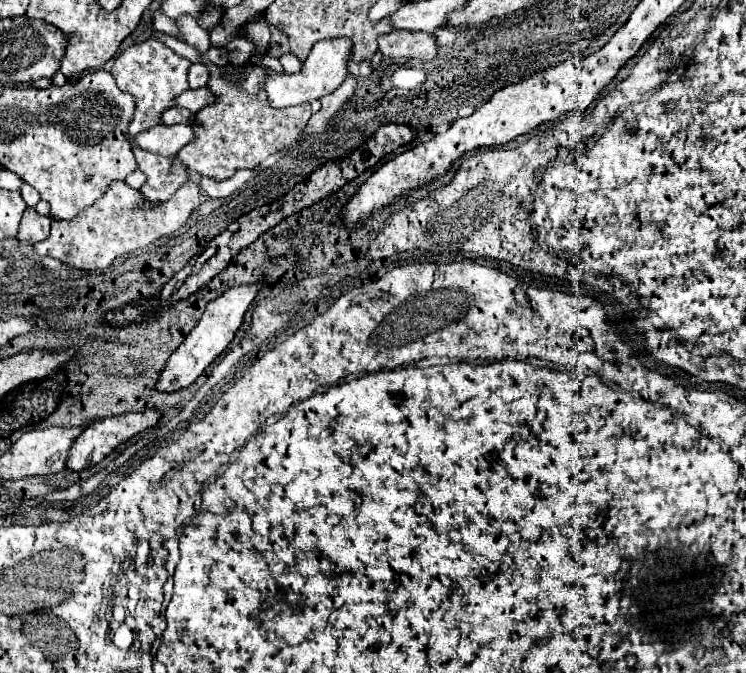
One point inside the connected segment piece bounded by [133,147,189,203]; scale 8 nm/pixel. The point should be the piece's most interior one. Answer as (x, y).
(164, 176)

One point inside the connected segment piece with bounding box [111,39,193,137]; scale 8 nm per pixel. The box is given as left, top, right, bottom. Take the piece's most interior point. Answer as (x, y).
(154, 74)

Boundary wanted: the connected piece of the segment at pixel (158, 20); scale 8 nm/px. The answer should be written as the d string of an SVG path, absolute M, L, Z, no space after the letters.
M155 11L153 13L153 27L167 33L167 35L175 35L177 37L177 25L175 25L175 19L169 19L165 17L161 11Z

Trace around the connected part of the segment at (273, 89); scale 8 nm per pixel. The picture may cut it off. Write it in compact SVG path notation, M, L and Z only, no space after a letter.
M347 37L341 39L329 39L329 41L317 41L317 45L313 45L309 57L303 61L303 67L299 73L293 75L279 75L269 71L269 79L265 83L265 91L269 97L269 103L273 107L291 107L291 105L299 105L305 101L313 101L313 99L321 99L327 93L333 93L343 81L345 77L351 73L349 71L349 63L351 63L351 55L353 55L353 43Z

